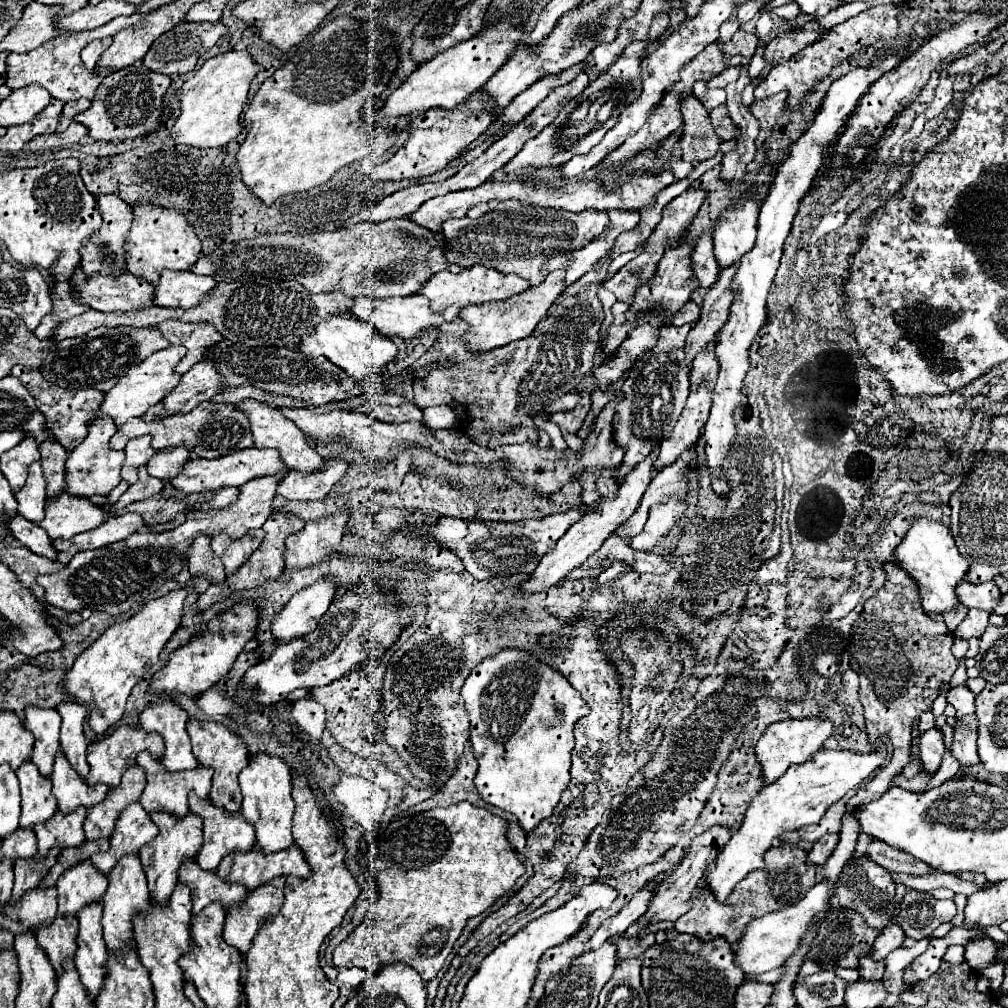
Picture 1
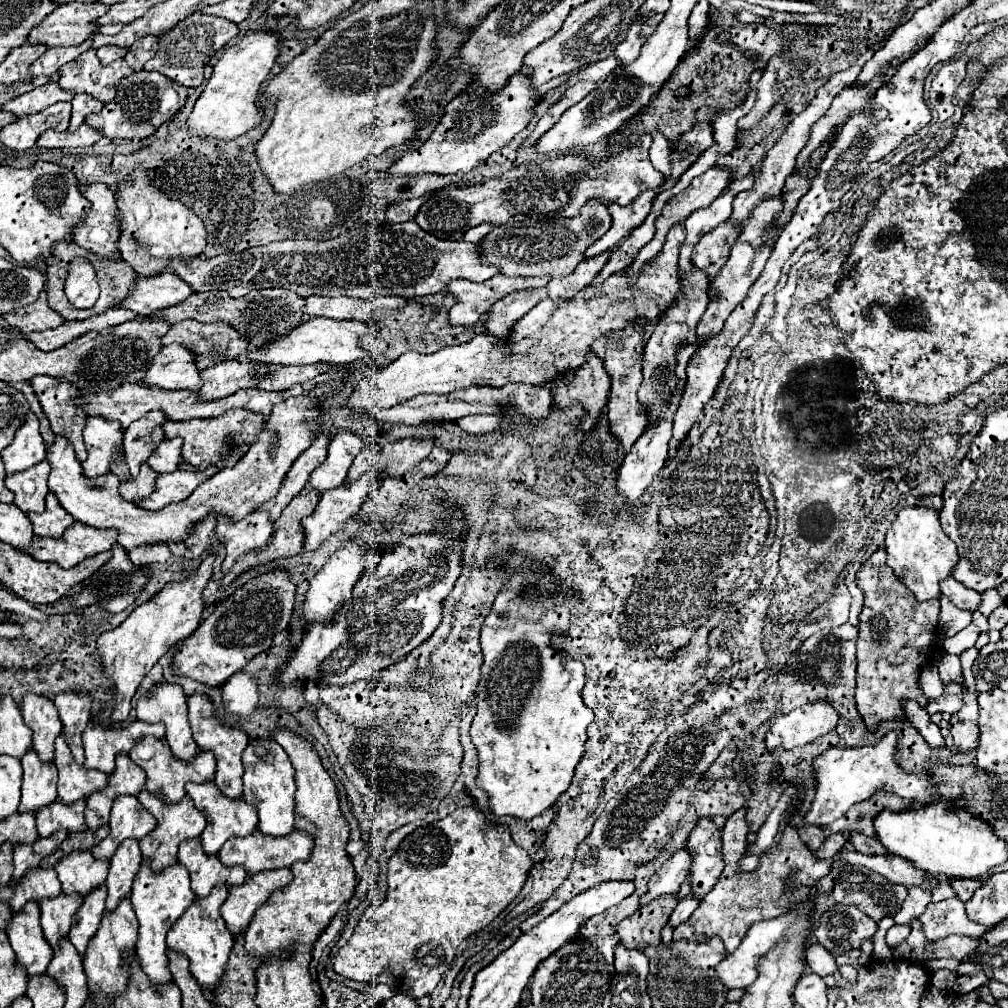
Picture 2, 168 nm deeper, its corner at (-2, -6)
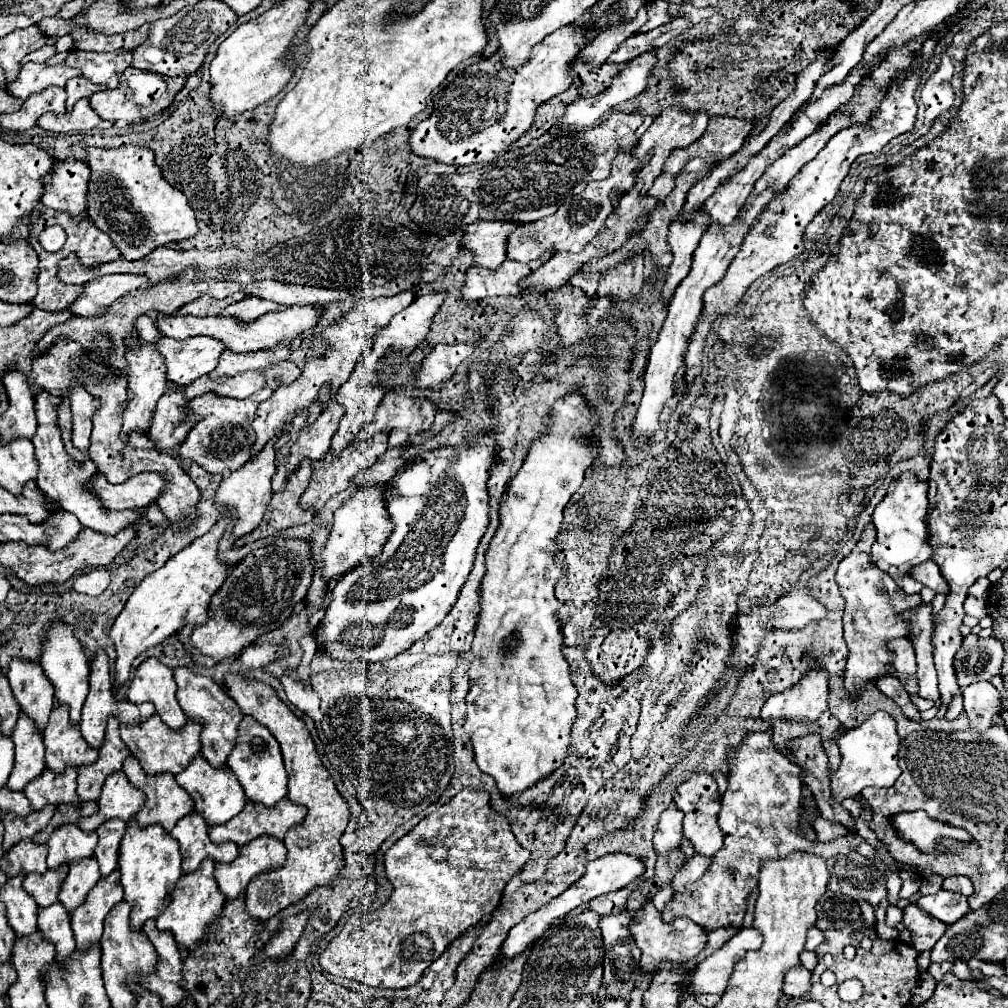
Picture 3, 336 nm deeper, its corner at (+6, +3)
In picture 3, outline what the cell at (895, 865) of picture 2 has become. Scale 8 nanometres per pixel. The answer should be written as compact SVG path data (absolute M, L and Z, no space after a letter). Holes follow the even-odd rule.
M772 731L746 733L738 747L728 749L728 767L728 789L722 795L722 809L718 813L718 823L724 831L724 845L712 857L708 871L698 881L688 883L682 893L674 893L662 911L664 921L688 917L704 929L730 925L740 929L746 913L746 899L758 885L762 859L786 857L792 851L834 857L838 853L850 853L856 845L864 843L862 837L850 833L828 843L808 841L798 833L802 813L800 767L776 751L772 743Z

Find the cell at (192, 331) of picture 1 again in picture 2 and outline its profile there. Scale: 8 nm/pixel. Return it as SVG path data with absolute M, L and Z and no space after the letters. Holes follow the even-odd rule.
M184 320L170 326L168 334L162 338L164 344L180 344L194 352L198 370L214 366L218 360L230 360L244 354L248 340L238 334L226 322L200 324L196 320Z

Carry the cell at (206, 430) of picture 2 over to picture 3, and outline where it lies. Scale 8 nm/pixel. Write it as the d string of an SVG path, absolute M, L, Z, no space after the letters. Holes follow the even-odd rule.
M260 389L248 399L230 399L208 391L206 395L192 399L190 411L204 419L198 421L196 427L188 433L186 441L180 447L180 457L196 461L208 473L232 473L240 469L250 459L250 447L254 447L254 429L250 425L254 421L256 409L272 393L272 389Z

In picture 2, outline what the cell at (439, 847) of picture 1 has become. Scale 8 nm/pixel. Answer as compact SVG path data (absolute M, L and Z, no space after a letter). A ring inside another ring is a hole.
M468 806L468 808L458 808L458 810L454 810L452 814L448 814L446 818L442 818L442 820L430 822L430 824L426 824L426 826L420 826L418 830L414 830L412 834L408 834L408 836L402 840L402 844L398 846L398 850L392 854L392 858L390 858L390 862L388 862L388 892L386 892L386 900L384 900L380 906L368 908L368 910L362 914L362 918L360 918L356 930L354 930L352 938L348 940L346 946L342 946L342 948L338 950L338 954L336 954L336 958L334 958L334 970L336 970L340 976L350 978L350 980L356 980L356 982L384 982L384 984L394 986L396 990L408 990L408 992L412 992L414 998L422 998L422 996L432 994L432 990L438 986L442 974L444 974L444 972L450 968L450 964L454 962L458 946L460 946L468 936L472 936L472 934L480 932L482 928L486 928L486 926L514 900L514 896L516 896L516 894L520 892L520 888L524 886L526 874L528 874L530 868L532 868L532 860L530 860L530 856L528 856L520 846L514 844L514 840L512 840L512 836L510 836L510 828L508 828L506 824L504 824L504 826L492 824L492 822L486 820L486 816L484 816L480 810L476 810L476 808L470 808L470 806Z

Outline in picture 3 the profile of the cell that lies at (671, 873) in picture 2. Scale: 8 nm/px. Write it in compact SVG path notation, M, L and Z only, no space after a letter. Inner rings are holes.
M670 805L660 815L660 821L654 833L654 849L656 853L666 853L670 849L680 847L680 841L682 841L682 811Z

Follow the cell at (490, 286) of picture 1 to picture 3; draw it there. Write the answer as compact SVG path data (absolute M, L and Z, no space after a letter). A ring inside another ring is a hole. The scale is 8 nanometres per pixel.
M506 259L494 271L474 265L466 273L466 285L462 287L462 295L466 301L484 299L490 295L518 295L522 291L522 279L534 273L540 265L542 265L540 259L530 263L518 263Z

